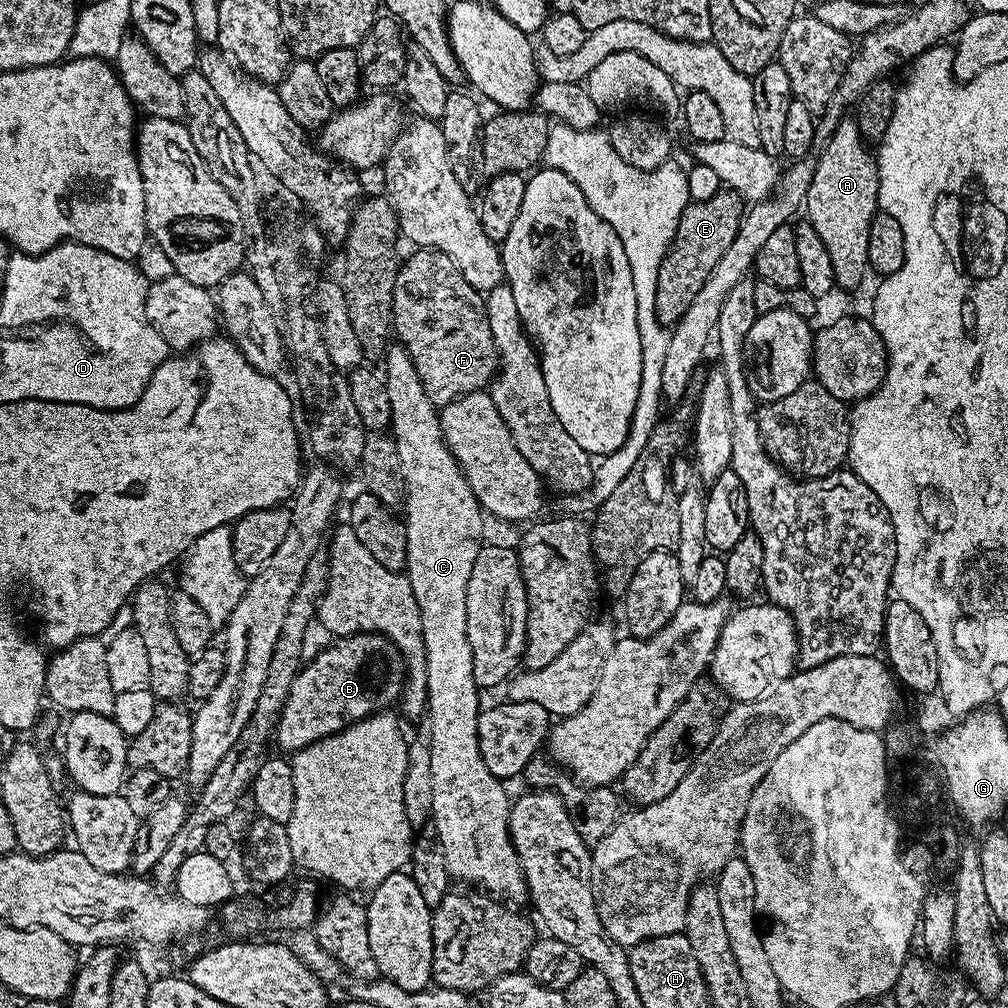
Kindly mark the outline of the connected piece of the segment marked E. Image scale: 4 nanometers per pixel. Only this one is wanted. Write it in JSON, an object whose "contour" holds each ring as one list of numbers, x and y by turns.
{"contour":[[721,190,701,204,689,203,688,209,678,222,678,230,672,239,668,257,662,262,658,272,658,294,656,295,656,313,661,325,673,326,690,309,690,304,702,289,711,271,729,250,731,242,739,234,740,223,746,215,746,201,739,193]]}

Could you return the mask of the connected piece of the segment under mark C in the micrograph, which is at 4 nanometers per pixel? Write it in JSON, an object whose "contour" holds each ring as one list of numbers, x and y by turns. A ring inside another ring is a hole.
{"contour":[[392,346,389,347,388,351,384,354,384,359,382,361,382,375,384,378,384,385,386,386,386,394,390,394,390,410,392,411,392,423,390,425,390,435,393,440,396,441,396,445,398,446,398,458,402,462,402,478,406,478,406,490,408,493,404,496,404,503,402,505,402,523,404,529,406,530,406,550,408,551,408,567,406,569,406,575,408,577,408,581,410,582,410,586,414,590,414,598,418,602,418,610,422,614,422,638,426,642,426,674,428,677,426,678,426,686,428,687,428,711,427,711,427,718,426,718,426,727,432,734,432,744,430,746,430,757,431,757,431,785,433,786,434,790,434,800,433,800,433,810,431,816,431,827,435,828,437,832,438,838,441,840,443,853,445,855,446,860,446,870,448,871,451,879,453,881,458,882,461,880,461,885,464,886,475,886,477,889,483,890,485,893,491,894,501,901,504,902,511,902,513,905,520,906,520,903,527,901,529,899,528,894,528,883,524,880,524,871,522,870,522,866,520,865,520,859,518,858,518,854,516,853,516,848,512,845,512,839,510,838,510,830,508,829,508,810,510,807,510,795,508,796,508,792,505,785,500,781,500,779,495,776,494,774,490,774,490,770,486,770,486,762,482,762,482,750,478,746,478,718,480,717,480,713,482,711,482,703,480,704,480,696,482,696,481,689,476,687,476,683,474,682,474,678,472,675,474,674,474,662,472,661,472,651,470,650,470,638,466,634,466,586,470,582,470,570,474,570,474,562,478,558,478,554,480,553,482,547,482,541,480,539,484,536,484,520,486,521,486,513,483,508,481,508,480,503,478,502,478,498,474,494,474,490,470,486,470,482,466,482,466,478,464,477,464,471,460,468,460,464,454,458,454,454,451,450,448,449,448,444,444,440,444,435,442,434,442,426,440,425,440,413,432,405,430,402,430,398,426,398,426,390,422,386,422,382,418,378,418,370,414,366,414,362,410,358,410,354,407,350,402,346]]}

